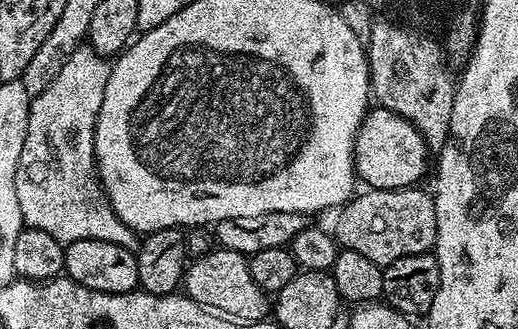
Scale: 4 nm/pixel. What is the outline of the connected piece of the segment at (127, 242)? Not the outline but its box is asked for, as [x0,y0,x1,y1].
[16,45,142,252]

